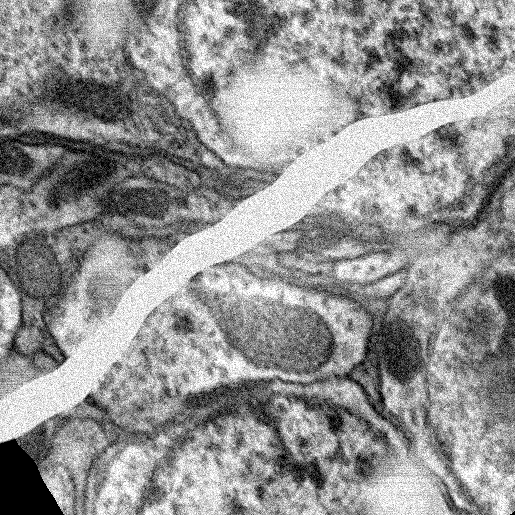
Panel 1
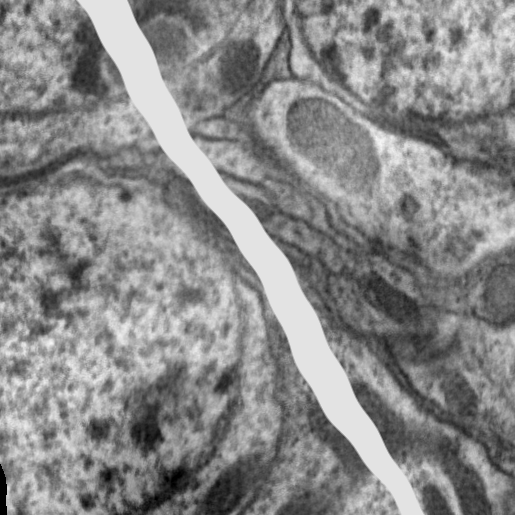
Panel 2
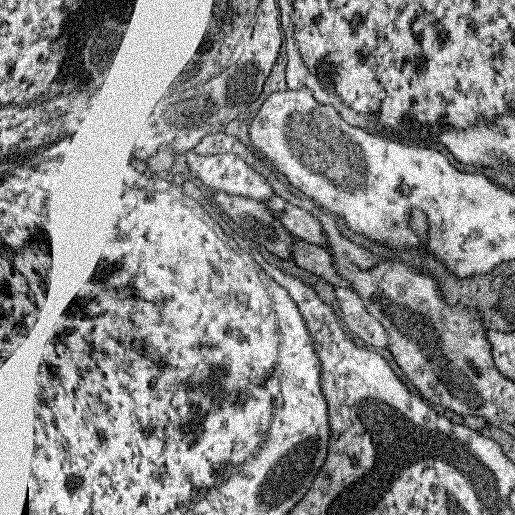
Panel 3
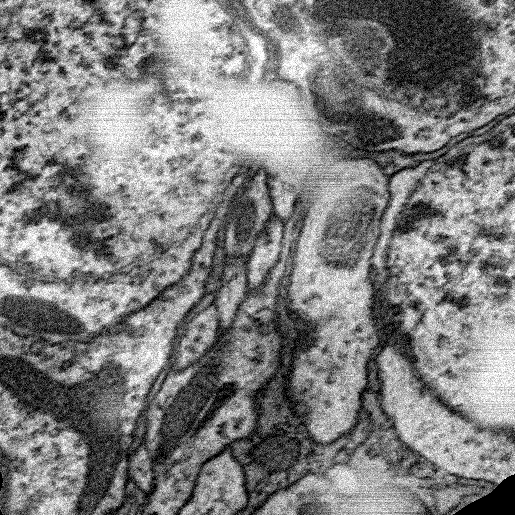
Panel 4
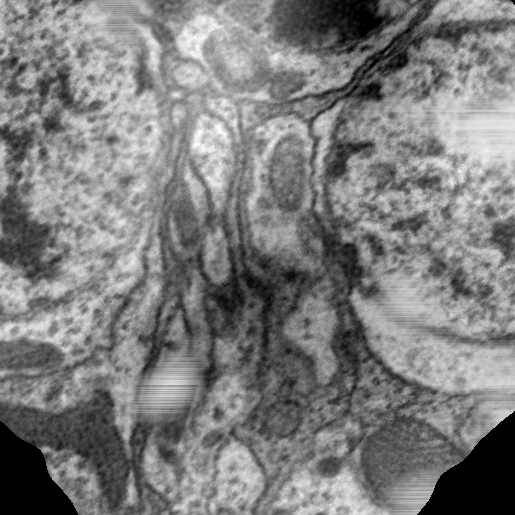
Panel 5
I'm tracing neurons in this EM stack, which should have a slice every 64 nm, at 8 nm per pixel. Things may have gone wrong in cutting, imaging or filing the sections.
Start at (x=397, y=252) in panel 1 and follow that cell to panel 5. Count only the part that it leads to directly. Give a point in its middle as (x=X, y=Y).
(x=210, y=152)

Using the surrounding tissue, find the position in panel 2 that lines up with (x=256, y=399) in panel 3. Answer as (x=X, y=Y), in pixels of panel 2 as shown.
(x=213, y=403)

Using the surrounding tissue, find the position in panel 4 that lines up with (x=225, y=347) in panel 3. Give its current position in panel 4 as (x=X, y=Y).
(x=122, y=202)

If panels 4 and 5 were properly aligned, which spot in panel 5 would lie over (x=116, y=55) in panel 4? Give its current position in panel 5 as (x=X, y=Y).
(x=13, y=81)

